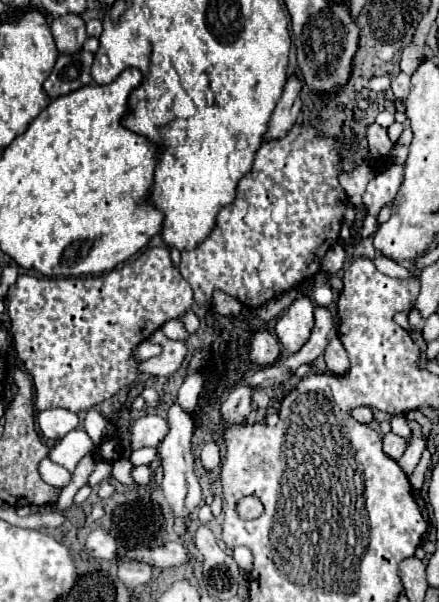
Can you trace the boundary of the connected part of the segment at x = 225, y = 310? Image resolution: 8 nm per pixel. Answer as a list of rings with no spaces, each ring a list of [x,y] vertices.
[[[217,290],[213,296],[213,310],[223,316],[237,316],[241,312],[241,302],[237,302],[229,294]]]

